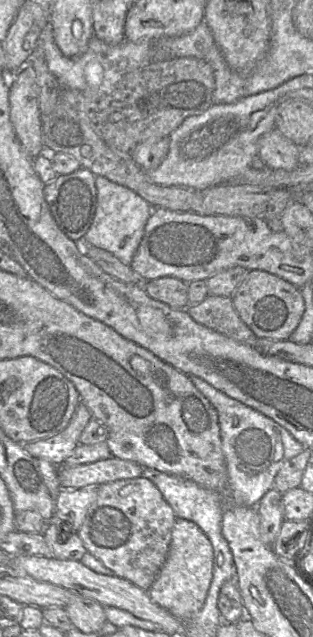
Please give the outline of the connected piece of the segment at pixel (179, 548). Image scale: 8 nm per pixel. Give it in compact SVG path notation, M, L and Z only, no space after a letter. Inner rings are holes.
M182 518L175 520L166 561L148 590L153 602L180 621L197 613L204 605L213 576L213 547L200 527Z

